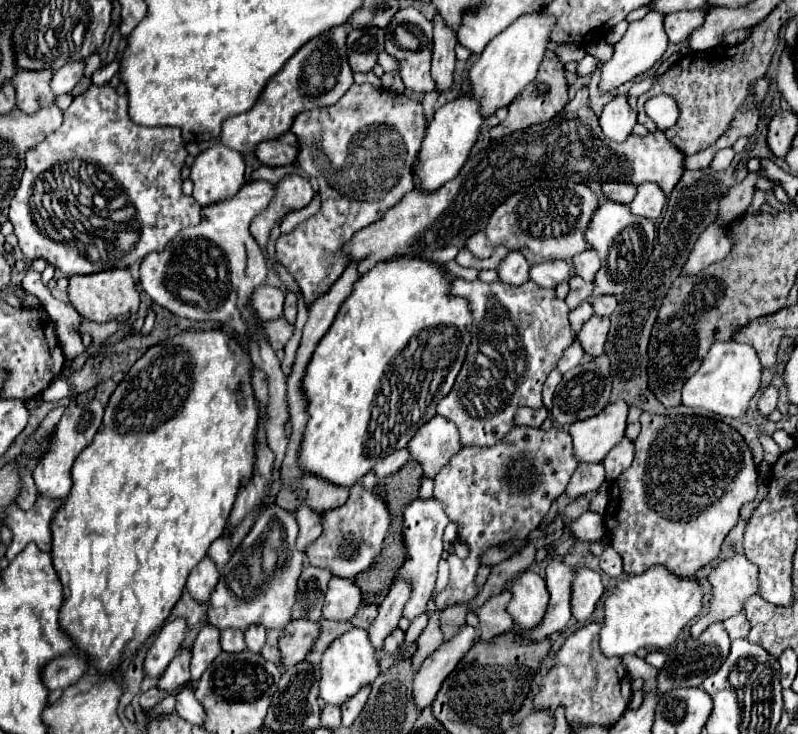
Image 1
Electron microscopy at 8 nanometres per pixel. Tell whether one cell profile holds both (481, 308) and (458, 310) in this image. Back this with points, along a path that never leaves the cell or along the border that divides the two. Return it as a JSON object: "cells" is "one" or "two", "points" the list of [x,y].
{"cells":"two","points":[[452,390],[457,375],[461,372],[473,338],[472,328],[474,321],[469,301],[450,292],[454,279]]}

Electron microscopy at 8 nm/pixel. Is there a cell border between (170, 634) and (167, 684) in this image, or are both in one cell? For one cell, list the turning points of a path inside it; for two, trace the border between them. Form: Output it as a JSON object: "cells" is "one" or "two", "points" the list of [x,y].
{"cells":"two","points":[[156,680],[165,672],[165,669],[169,666],[171,659],[175,657],[175,655],[179,652],[179,649],[182,647]]}

